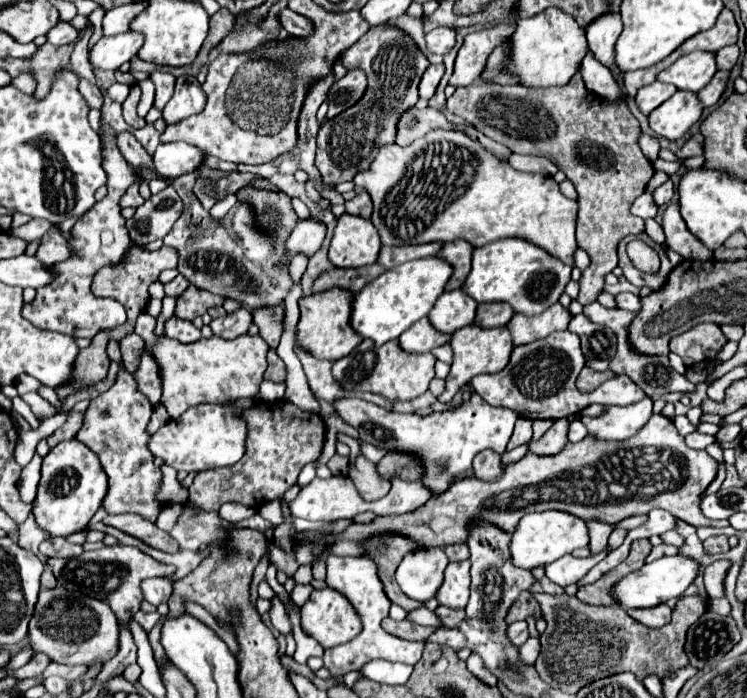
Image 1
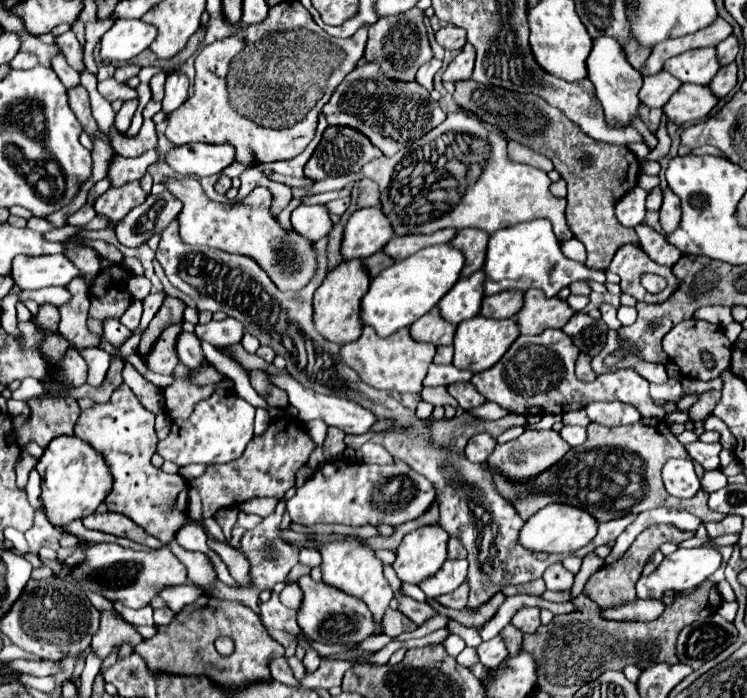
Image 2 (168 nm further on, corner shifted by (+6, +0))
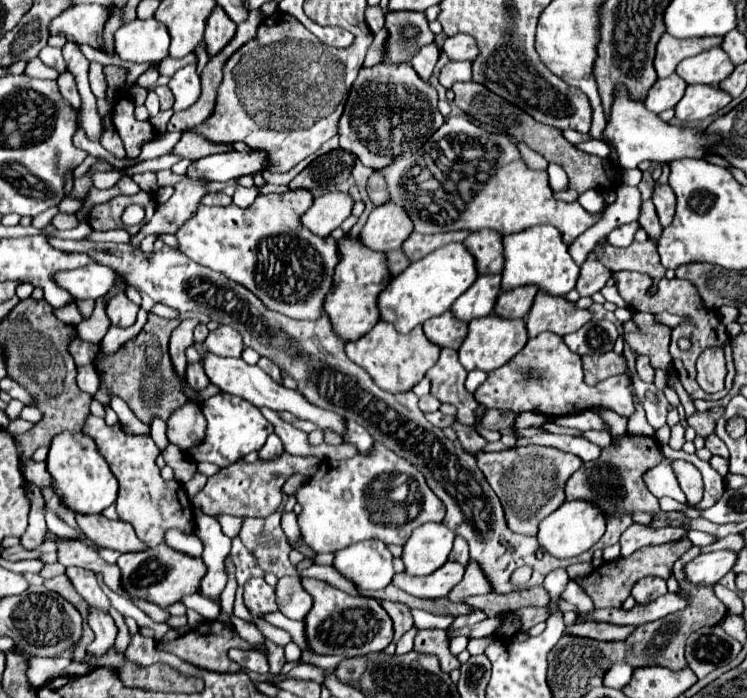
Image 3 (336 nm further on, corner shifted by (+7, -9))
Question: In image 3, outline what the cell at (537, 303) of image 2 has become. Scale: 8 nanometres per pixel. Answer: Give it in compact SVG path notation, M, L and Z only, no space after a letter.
M537 293L527 315L527 331L529 337L537 337L543 331L563 337L583 327L591 317L591 311L579 309L565 297L543 297L543 293Z

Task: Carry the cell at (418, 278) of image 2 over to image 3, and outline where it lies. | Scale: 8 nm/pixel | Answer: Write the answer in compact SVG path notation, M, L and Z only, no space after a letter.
M451 243L431 251L427 257L411 263L403 273L393 277L387 287L379 293L379 315L381 321L393 323L399 333L409 333L413 327L425 323L427 319L449 311L453 301L465 293L477 279L475 259L463 247L463 243Z

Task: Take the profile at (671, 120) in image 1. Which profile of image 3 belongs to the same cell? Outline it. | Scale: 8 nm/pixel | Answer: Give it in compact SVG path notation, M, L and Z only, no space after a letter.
M687 85L683 99L675 105L675 119L683 123L703 121L721 111L731 97L711 85Z

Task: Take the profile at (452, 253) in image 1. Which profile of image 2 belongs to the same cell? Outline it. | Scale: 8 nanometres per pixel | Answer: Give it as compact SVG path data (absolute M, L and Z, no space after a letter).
M464 228L456 234L456 238L452 240L452 244L464 252L466 256L466 264L462 268L462 278L474 274L476 270L480 270L484 266L484 256L488 250L488 236L486 232L480 232L476 228Z

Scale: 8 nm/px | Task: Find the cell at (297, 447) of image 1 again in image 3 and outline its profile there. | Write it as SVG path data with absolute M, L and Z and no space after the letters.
M283 453L279 459L271 461L257 459L255 463L247 463L241 459L239 463L229 465L227 469L221 469L217 475L209 477L207 485L193 497L193 505L199 505L203 513L211 517L219 517L225 513L239 517L267 517L273 511L277 511L283 501L283 483L295 473L311 477L317 471L317 467L317 457L295 457L289 453Z

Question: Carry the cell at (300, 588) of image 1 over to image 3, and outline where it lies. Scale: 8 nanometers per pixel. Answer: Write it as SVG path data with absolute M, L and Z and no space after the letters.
M283 577L277 587L279 611L289 619L303 619L311 611L311 595L301 587L299 577Z

